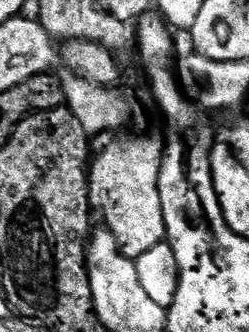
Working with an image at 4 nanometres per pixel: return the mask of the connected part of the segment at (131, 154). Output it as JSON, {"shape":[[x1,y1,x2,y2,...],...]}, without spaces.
{"shape":[[127,134,108,139,111,141,104,146,103,153,96,160,94,157,89,170,91,207,107,219,106,227,117,238,119,249,136,261,141,254,168,239,159,189,165,144,151,136,123,135]]}

